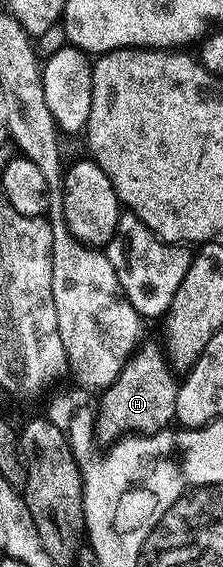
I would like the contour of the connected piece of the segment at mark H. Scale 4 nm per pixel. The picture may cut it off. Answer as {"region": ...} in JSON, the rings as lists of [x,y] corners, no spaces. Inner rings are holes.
{"region":[[[149,340],[143,341],[124,364],[118,379],[101,391],[98,410],[94,414],[93,435],[99,443],[113,444],[127,436],[157,434],[174,422],[179,379],[171,370],[163,347]]]}

